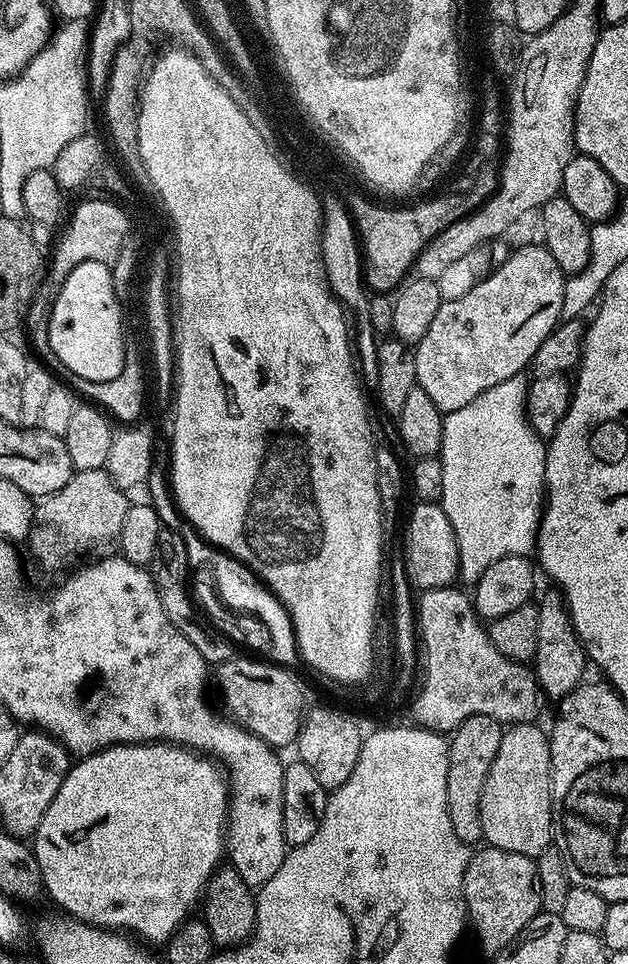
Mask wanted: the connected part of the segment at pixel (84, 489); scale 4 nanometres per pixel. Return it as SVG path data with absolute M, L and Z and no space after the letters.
M104 468L98 470L86 470L85 472L73 471L70 482L62 486L54 494L43 497L35 505L32 518L32 528L28 531L26 545L32 551L32 556L36 560L45 560L48 564L72 564L77 563L76 556L91 550L95 544L100 544L103 540L119 537L122 530L122 522L125 521L126 512L130 505L129 498L126 497L125 489L119 488L108 476Z

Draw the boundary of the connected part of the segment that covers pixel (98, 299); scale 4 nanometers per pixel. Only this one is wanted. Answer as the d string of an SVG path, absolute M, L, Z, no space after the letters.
M78 262L78 266L70 270L52 299L48 318L48 345L58 354L58 362L62 362L66 370L74 370L78 378L90 378L90 382L110 382L110 378L122 374L126 355L120 306L112 285L111 267L103 262Z

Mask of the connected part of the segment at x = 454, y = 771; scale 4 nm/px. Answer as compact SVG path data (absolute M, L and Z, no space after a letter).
M471 716L457 726L448 740L446 806L450 810L450 826L454 826L454 834L458 834L463 844L476 846L483 841L482 786L498 750L498 742L502 742L503 737L504 728L499 720L489 716Z

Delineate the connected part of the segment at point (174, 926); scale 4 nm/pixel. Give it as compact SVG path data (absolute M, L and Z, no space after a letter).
M163 742L115 744L77 759L34 833L34 851L46 896L73 920L119 930L141 941L149 940L144 941L149 945L167 945L195 913L192 911L197 911L209 878L226 856L230 784L219 770L209 757L180 744Z

